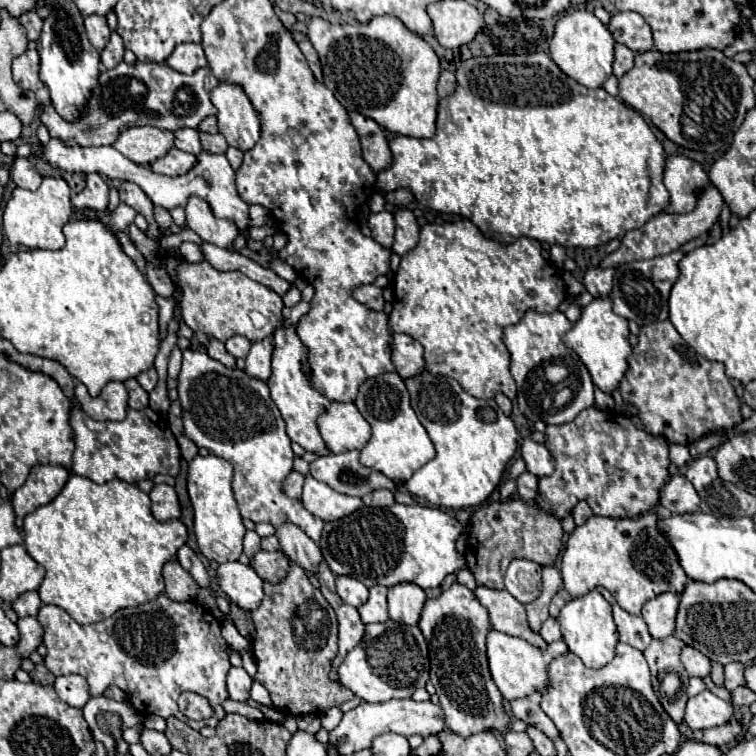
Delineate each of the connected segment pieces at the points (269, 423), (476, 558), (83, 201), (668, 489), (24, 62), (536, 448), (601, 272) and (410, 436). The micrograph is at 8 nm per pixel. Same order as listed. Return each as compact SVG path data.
M186 349L178 375L178 395L182 403L184 435L198 447L232 463L232 491L242 519L272 525L290 521L318 543L324 521L310 515L298 499L290 499L282 493L282 481L292 471L294 453L280 411L270 399L268 385L248 377L242 369L224 367L206 353Z
M508 499L482 505L474 509L470 521L470 537L466 547L468 569L474 573L478 585L504 589L504 573L514 559L528 559L542 567L546 567L546 563L556 565L562 549L562 535L564 531L560 521L544 513L534 503L526 505L524 501Z
M86 175L86 187L72 197L72 205L78 209L96 209L104 211L108 207L108 185L100 175Z
M672 475L660 491L660 505L672 513L694 513L698 503L698 493L684 475Z
M28 49L26 53L22 53L20 57L16 57L12 61L12 75L14 81L30 91L38 91L44 87L44 83L38 77L40 73L40 57L36 49Z
M526 437L522 441L522 459L526 463L526 471L536 477L544 477L554 471L554 457L546 449L546 445L536 443L532 437Z
M590 267L584 273L584 287L590 295L594 297L606 297L612 289L612 275L614 275L614 267Z
M386 373L374 379L366 379L366 383L362 383L362 387L358 389L354 405L372 427L372 437L360 451L360 463L364 467L386 475L388 479L394 479L394 483L400 485L410 479L410 475L418 467L434 459L434 445L426 429L420 425L416 413L412 411L408 391L398 373Z

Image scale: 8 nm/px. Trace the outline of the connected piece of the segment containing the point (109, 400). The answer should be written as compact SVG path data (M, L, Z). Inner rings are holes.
M110 381L100 395L90 397L88 389L78 383L76 385L76 401L80 403L82 411L94 419L94 421L122 421L126 417L126 401L128 401L128 391L124 383L120 381Z

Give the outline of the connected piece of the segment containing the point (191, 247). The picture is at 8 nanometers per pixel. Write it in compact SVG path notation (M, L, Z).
M182 243L180 255L184 261L198 263L198 261L202 261L202 247L198 243Z

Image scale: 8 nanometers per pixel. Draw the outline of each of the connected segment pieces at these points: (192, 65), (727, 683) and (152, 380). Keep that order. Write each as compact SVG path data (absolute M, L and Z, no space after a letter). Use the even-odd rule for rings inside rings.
M180 43L166 59L166 63L184 75L192 75L196 69L208 67L208 61L204 57L200 43Z
M730 663L730 665L726 665L724 667L724 685L722 687L728 689L728 691L732 691L738 685L744 685L744 677L742 677L744 667L746 665L742 665L742 663Z
M150 367L150 369L142 371L142 375L138 375L136 379L138 379L138 383L144 387L144 391L148 391L148 393L150 393L150 391L154 389L156 381L158 381L158 375L156 375L156 369L154 369L154 367Z

